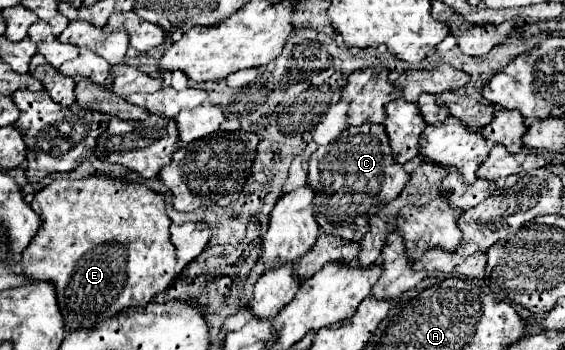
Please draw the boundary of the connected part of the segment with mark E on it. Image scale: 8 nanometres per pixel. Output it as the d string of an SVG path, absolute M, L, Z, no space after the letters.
M103 176L83 180L57 178L35 194L31 208L39 214L41 228L23 250L19 274L27 280L51 282L55 286L59 310L69 330L87 330L127 308L143 308L173 282L177 258L175 246L169 240L171 220L165 214L165 196L145 186L123 184Z

